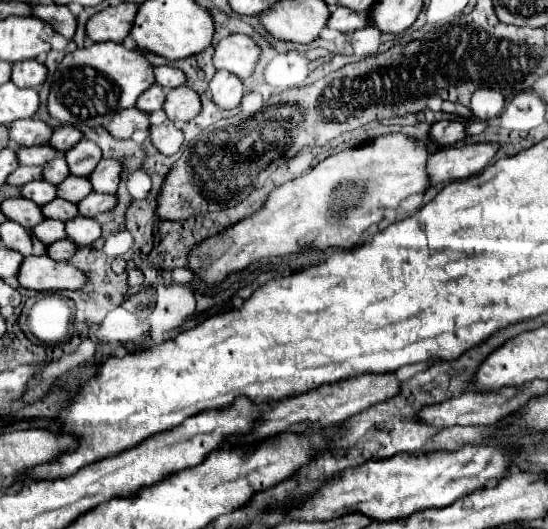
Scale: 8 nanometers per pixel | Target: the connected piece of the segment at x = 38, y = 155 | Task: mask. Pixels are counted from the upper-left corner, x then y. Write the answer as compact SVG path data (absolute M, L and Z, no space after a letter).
M29 146L29 148L17 148L17 160L21 166L43 166L49 160L63 156L61 152L53 150L51 146Z

